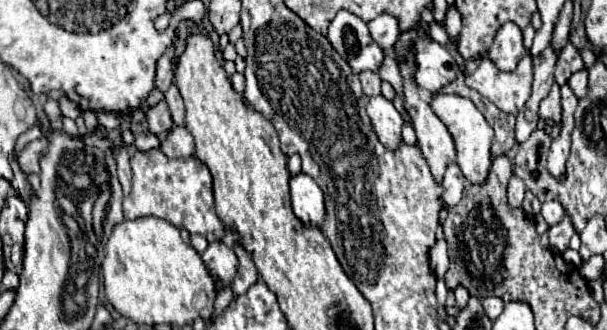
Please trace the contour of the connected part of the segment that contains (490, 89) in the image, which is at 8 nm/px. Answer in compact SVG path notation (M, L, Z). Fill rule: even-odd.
M484 57L478 69L466 75L466 85L490 99L504 113L516 115L531 95L532 63L518 63L516 71L502 72Z

